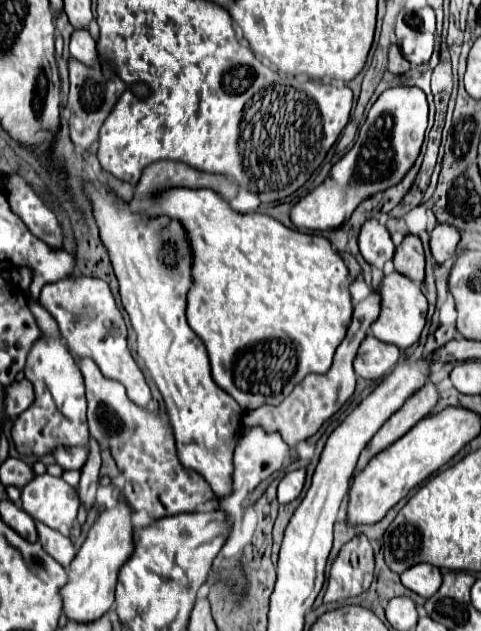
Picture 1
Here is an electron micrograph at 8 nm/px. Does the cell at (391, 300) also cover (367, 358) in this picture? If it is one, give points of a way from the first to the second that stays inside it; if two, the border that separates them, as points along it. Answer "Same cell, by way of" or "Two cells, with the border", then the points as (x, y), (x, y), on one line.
Two cells, with the border (370, 333), (382, 342), (397, 346), (397, 349), (401, 351)

